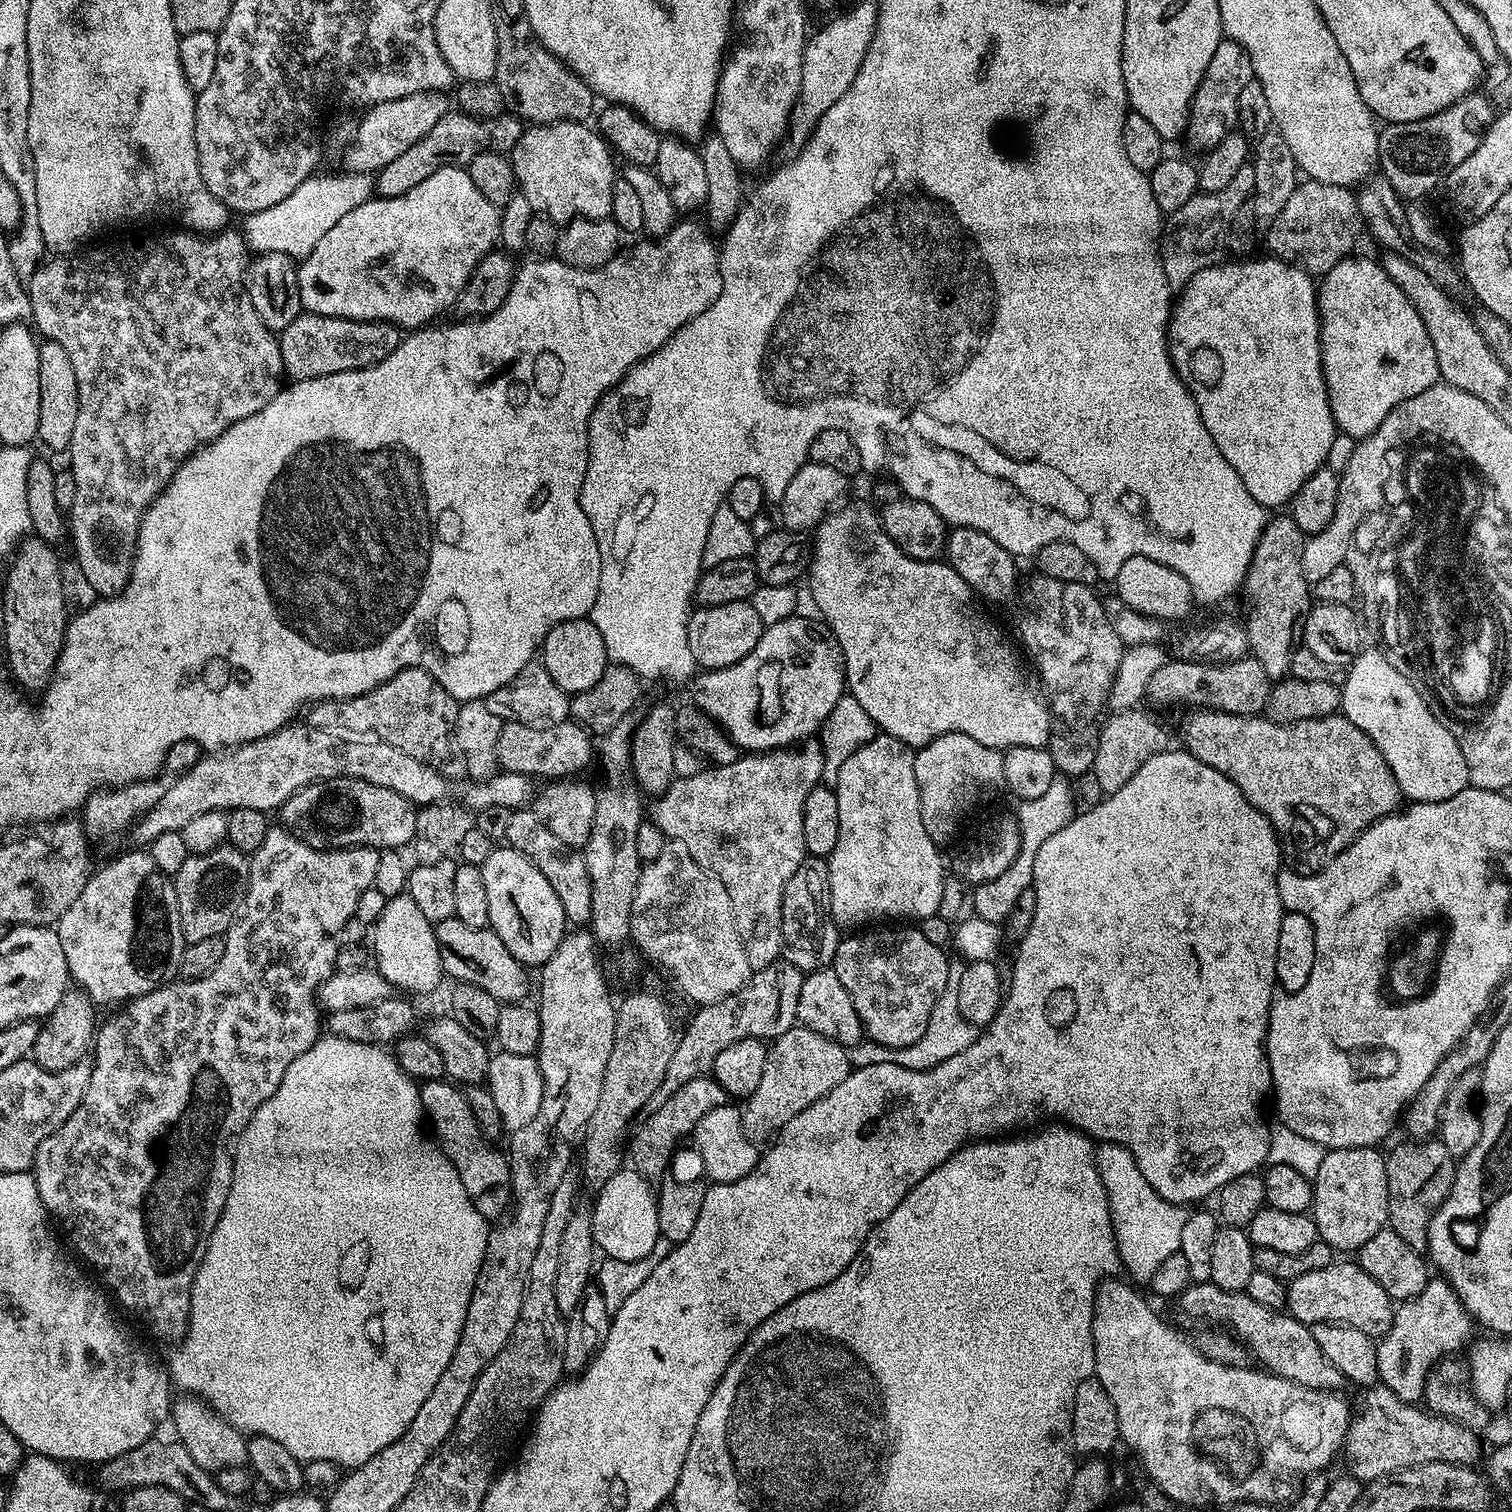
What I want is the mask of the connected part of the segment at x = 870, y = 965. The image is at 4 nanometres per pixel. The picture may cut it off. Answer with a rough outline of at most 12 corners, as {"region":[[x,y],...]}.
{"region":[[916,926],[860,930],[830,967],[867,1039],[922,1036],[948,956]]}

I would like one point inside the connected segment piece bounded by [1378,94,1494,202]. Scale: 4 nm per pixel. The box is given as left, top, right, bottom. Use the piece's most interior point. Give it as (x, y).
(1415, 157)

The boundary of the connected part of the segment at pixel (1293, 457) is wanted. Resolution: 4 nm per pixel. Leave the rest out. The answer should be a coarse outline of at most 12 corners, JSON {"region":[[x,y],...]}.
{"region":[[1271,254],[1179,289],[1168,353],[1266,510],[1338,429],[1317,281]]}

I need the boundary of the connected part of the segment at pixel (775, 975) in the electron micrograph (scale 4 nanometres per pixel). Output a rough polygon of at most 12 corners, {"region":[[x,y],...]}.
{"region":[[781,958],[738,995],[697,1007],[679,1033],[660,1104],[709,1075],[730,1042],[797,1023],[805,973]]}

